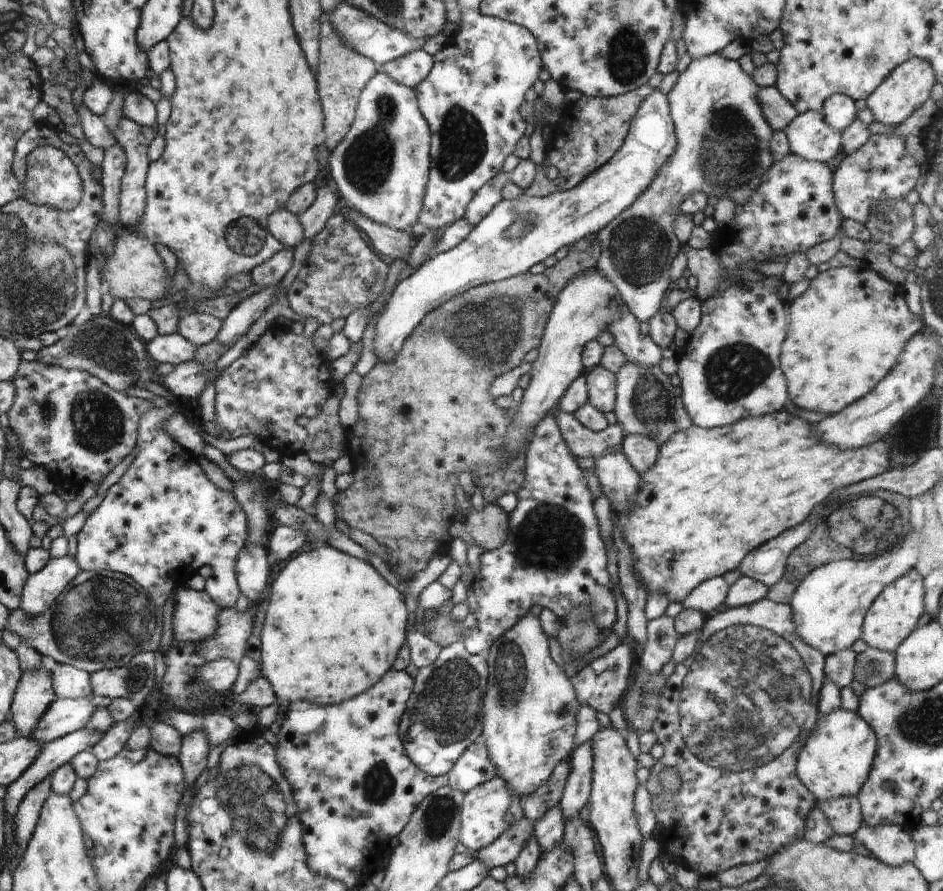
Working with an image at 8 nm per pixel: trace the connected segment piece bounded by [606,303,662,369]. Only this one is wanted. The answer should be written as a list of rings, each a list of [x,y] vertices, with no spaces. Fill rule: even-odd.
[[[621,306],[621,318],[606,327],[615,340],[615,345],[631,363],[641,367],[659,366],[662,360],[661,348],[650,338],[640,333],[637,318],[631,311]]]

